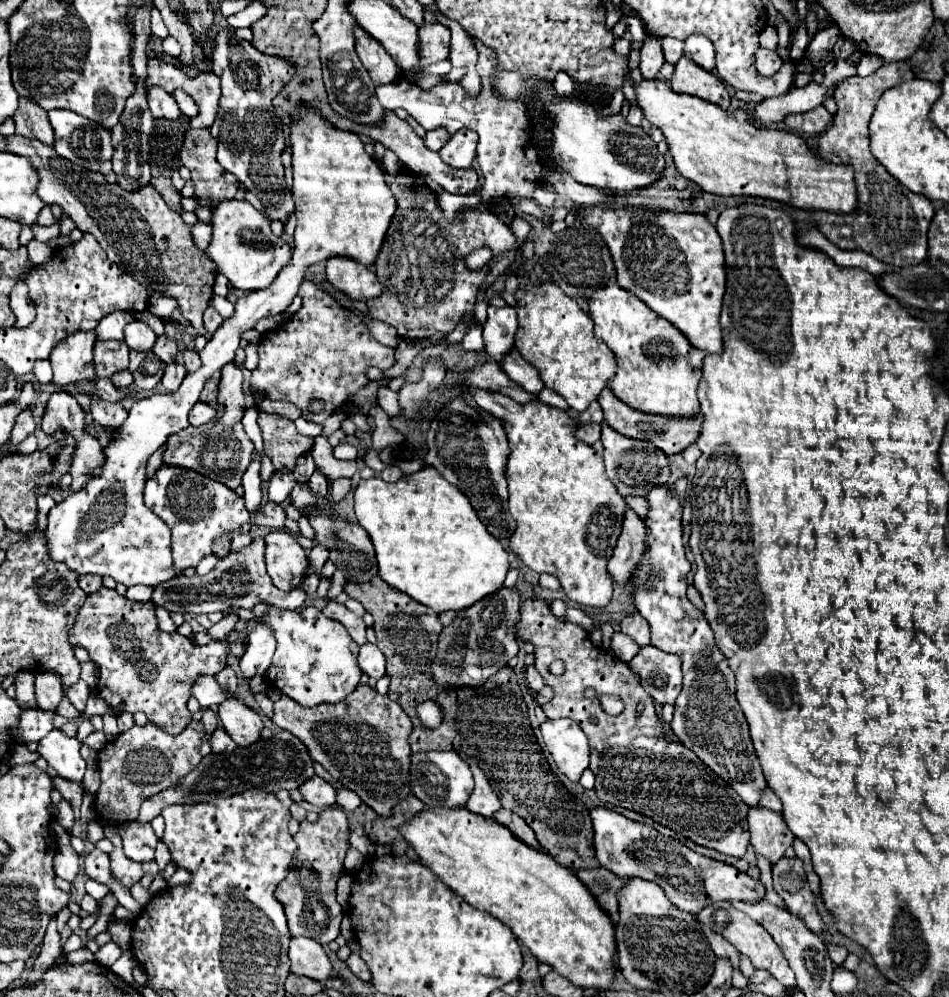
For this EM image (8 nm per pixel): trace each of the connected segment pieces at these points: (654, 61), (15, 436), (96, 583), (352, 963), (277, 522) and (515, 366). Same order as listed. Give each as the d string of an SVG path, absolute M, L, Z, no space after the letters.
M646 37L644 45L640 49L640 71L644 79L654 79L664 65L664 55L662 55L662 45L658 37Z
M24 409L24 411L16 417L16 425L14 425L12 437L10 437L12 443L10 443L10 447L2 453L2 457L16 453L16 451L18 451L18 445L20 445L30 433L34 433L34 429L36 429L36 423L34 423L34 419L32 419L32 413L30 413L28 409Z
M82 575L82 577L78 577L78 581L86 593L92 593L98 587L102 587L102 577L98 577L98 575Z
M350 955L350 959L346 961L348 963L348 967L350 967L350 971L358 977L358 979L362 979L362 981L370 981L370 969L366 969L366 963L358 957L358 955Z
M266 503L262 509L258 509L258 513L254 515L254 521L258 525L264 527L272 527L272 529L286 529L286 511L282 505L278 503Z
M512 349L512 353L506 353L506 357L502 357L500 365L502 365L504 373L514 383L518 383L522 389L526 389L534 395L538 395L542 391L544 383L542 383L538 371L528 361L524 361L524 357L516 349Z

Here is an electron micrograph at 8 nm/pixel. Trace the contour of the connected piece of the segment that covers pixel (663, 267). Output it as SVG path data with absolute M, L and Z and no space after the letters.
M608 193L604 201L596 205L576 205L574 215L578 221L596 229L604 243L608 245L614 265L616 281L622 289L638 295L654 313L664 317L676 329L680 329L688 341L708 353L722 353L722 333L720 333L720 305L724 297L726 273L724 273L724 251L716 227L700 213L676 213L676 211L652 211L648 207L616 207L616 201L626 195Z

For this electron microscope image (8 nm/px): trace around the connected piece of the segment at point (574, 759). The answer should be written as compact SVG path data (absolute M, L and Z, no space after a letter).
M546 719L540 729L558 769L570 781L578 781L582 771L588 767L590 755L584 731L570 719Z

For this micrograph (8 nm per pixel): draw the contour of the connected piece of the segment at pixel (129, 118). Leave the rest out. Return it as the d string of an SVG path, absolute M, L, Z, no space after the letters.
M138 77L136 93L128 97L126 109L118 121L118 125L112 129L112 145L114 145L114 157L112 167L118 175L118 185L122 185L126 191L136 191L150 183L150 137L154 133L154 119L148 109L146 93L142 89L142 77Z

